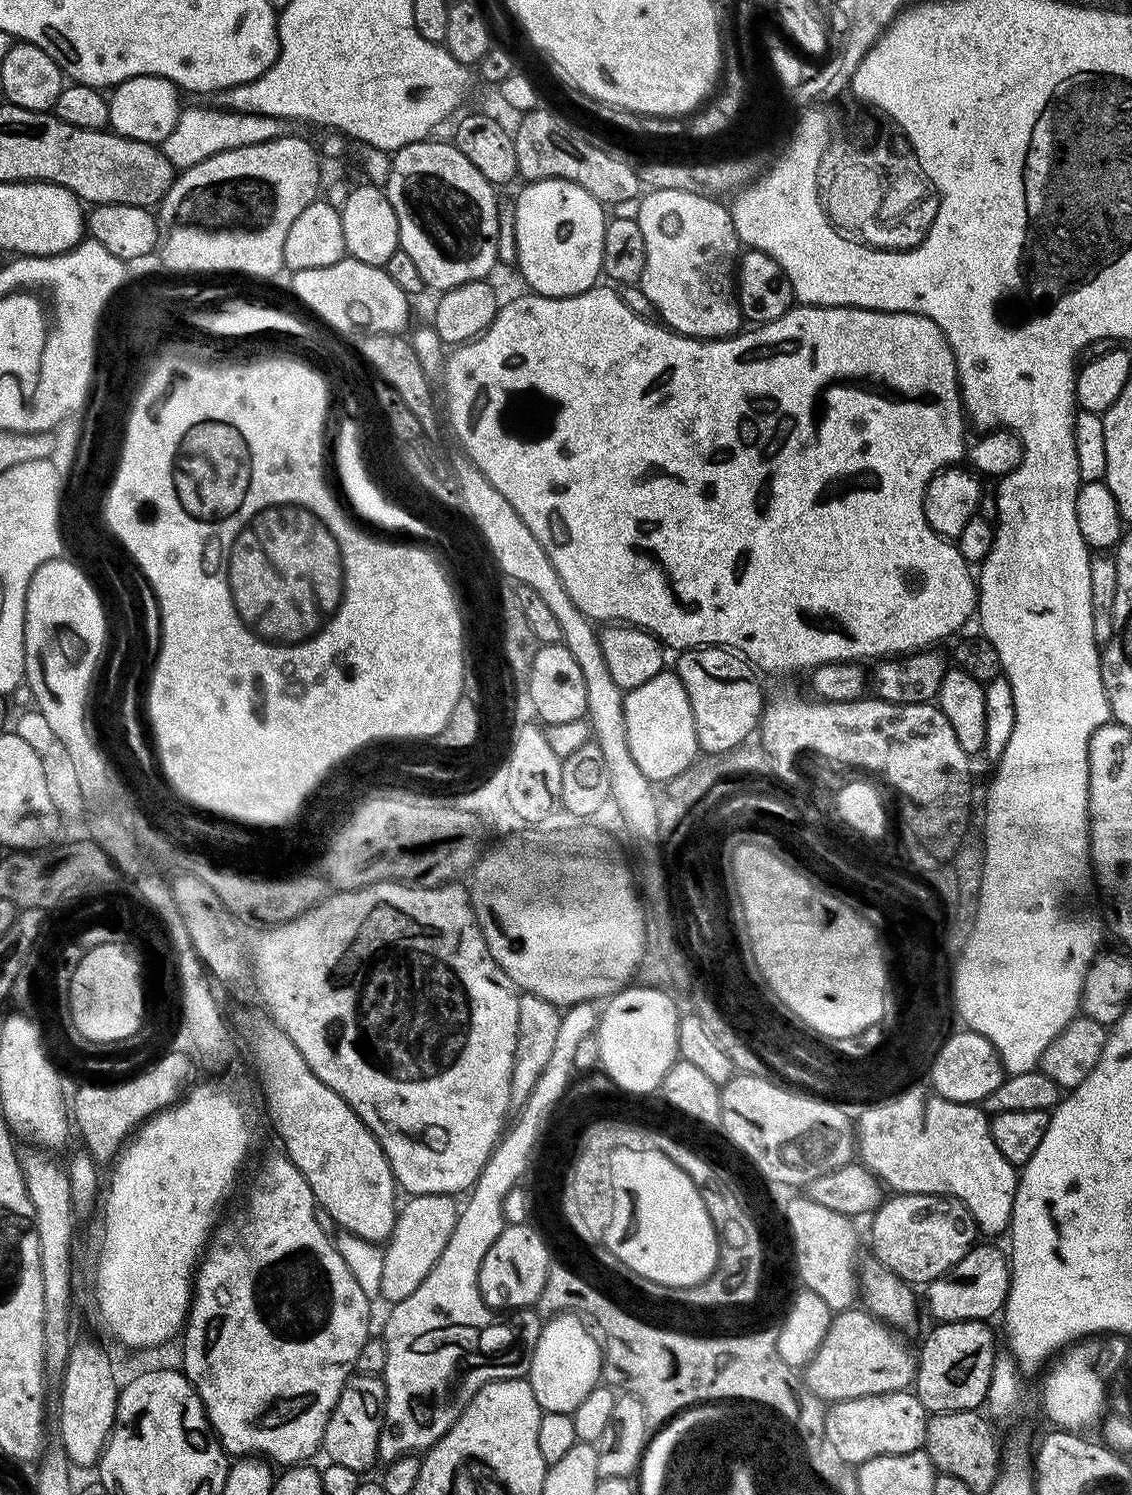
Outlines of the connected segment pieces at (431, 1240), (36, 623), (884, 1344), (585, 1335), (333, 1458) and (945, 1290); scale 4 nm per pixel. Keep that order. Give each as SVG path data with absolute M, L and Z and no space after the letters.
M426 1194L425 1196L408 1196L399 1205L396 1213L396 1225L383 1245L382 1280L380 1296L388 1299L389 1305L402 1302L422 1286L426 1274L434 1270L446 1242L450 1242L452 1232L456 1229L458 1219L457 1201L450 1196Z
M57 558L48 560L34 572L28 583L26 590L26 602L24 603L24 650L34 650L34 646L38 648L38 644L42 648L46 648L46 644L52 644L52 636L46 630L54 630L56 624L70 624L72 628L78 628L78 632L86 634L90 638L90 646L94 650L94 642L98 642L103 637L103 627L106 622L106 614L104 613L104 602L101 593L97 592L93 577L75 559L64 560L65 558Z
M853 1306L845 1308L843 1312L835 1313L822 1344L818 1346L817 1352L807 1364L807 1391L813 1396L820 1397L824 1402L835 1402L911 1389L916 1378L918 1356L914 1348L900 1336L903 1335L897 1334L883 1320L879 1320L863 1307Z
M576 1314L554 1315L547 1321L548 1325L540 1328L540 1337L536 1339L536 1349L532 1352L532 1365L527 1374L529 1386L534 1390L534 1398L538 1398L544 1412L573 1413L584 1400L596 1391L600 1380L600 1367L604 1360L600 1357L600 1344L588 1333L581 1317Z
M353 1375L344 1384L342 1394L338 1398L336 1408L330 1414L324 1431L323 1451L328 1451L328 1460L334 1464L341 1464L350 1470L364 1474L372 1463L377 1463L380 1455L380 1434L386 1424L384 1406L386 1403L386 1389L380 1376Z
M977 1243L956 1265L926 1286L928 1312L936 1322L962 1322L963 1320L991 1321L1001 1315L1008 1300L1010 1260L995 1248L995 1243Z

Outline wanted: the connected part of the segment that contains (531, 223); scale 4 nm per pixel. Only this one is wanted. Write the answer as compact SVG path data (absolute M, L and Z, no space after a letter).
M534 180L523 185L516 206L516 264L537 296L576 296L602 276L605 205L569 180Z

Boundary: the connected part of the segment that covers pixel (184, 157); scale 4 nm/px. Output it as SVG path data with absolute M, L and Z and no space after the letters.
M188 107L181 111L170 138L166 138L162 145L166 158L176 169L189 168L214 154L222 154L226 150L242 150L242 146L258 146L262 142L277 140L279 136L285 135L285 121L273 116L259 116L231 110L223 111Z

